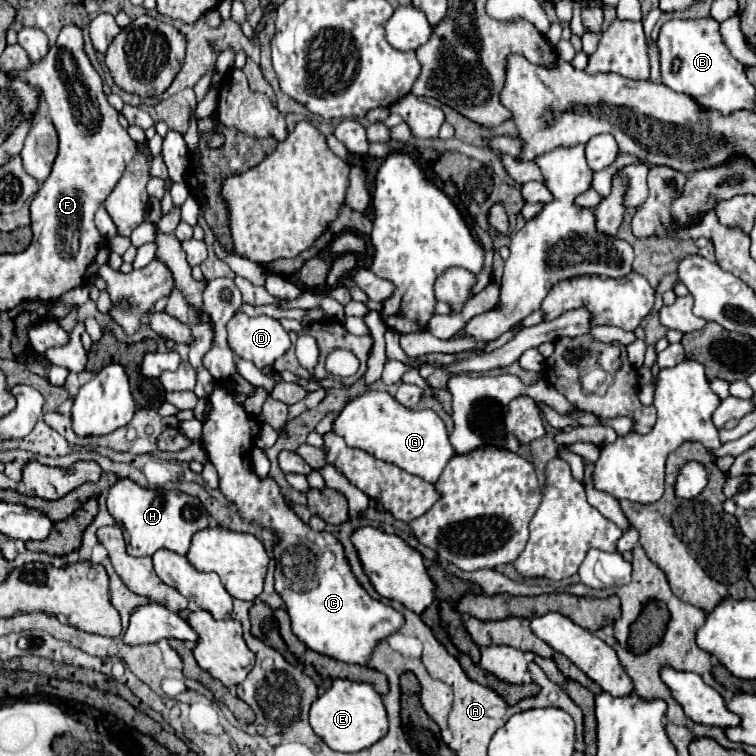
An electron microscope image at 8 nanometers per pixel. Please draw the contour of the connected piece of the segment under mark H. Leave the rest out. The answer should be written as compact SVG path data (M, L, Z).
M128 478L118 480L108 490L108 512L114 516L116 524L124 528L130 556L152 556L160 548L184 556L192 536L210 526L206 508L198 498L180 490L146 490Z

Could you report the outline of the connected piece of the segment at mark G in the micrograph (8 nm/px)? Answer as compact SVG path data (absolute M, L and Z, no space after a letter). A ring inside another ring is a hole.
M366 390L362 396L350 400L338 414L334 432L342 436L348 446L360 448L384 462L396 464L430 484L438 482L450 458L456 456L456 450L448 438L448 428L434 410L404 408L388 392Z

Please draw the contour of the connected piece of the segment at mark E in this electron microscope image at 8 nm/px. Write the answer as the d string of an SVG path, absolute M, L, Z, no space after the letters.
M334 680L332 688L312 704L310 726L328 748L336 752L360 752L386 736L388 718L380 694L370 684Z

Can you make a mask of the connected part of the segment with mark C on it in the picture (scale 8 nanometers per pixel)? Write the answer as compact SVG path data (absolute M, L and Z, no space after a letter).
M216 384L214 392L210 394L210 404L212 412L204 422L204 436L202 436L202 446L206 448L210 462L214 464L218 476L220 476L220 492L226 496L226 500L234 502L238 508L240 518L250 520L262 528L274 530L278 542L274 544L274 560L276 560L276 592L282 596L286 602L286 610L292 620L292 630L294 634L314 652L330 656L334 660L342 660L348 664L360 664L366 666L374 648L394 632L398 632L404 624L404 616L396 612L392 606L382 604L380 600L374 600L362 584L356 580L352 574L352 568L346 560L344 546L330 534L330 532L316 532L308 524L304 524L290 506L286 506L284 496L278 488L278 484L272 478L260 480L256 472L252 470L250 454L246 450L252 450L254 446L254 434L260 432L260 426L252 416L246 414L242 406L234 402L234 396L224 384Z

